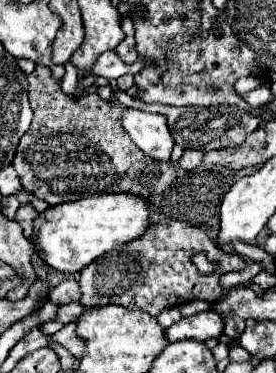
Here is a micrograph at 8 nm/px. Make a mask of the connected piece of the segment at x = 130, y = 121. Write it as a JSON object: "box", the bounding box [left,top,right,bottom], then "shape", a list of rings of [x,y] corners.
{"box":[122,109,174,163],"shape":[[[128,109],[122,117],[122,125],[128,131],[130,139],[136,143],[136,147],[140,147],[148,157],[164,163],[170,161],[174,139],[162,115]]]}

